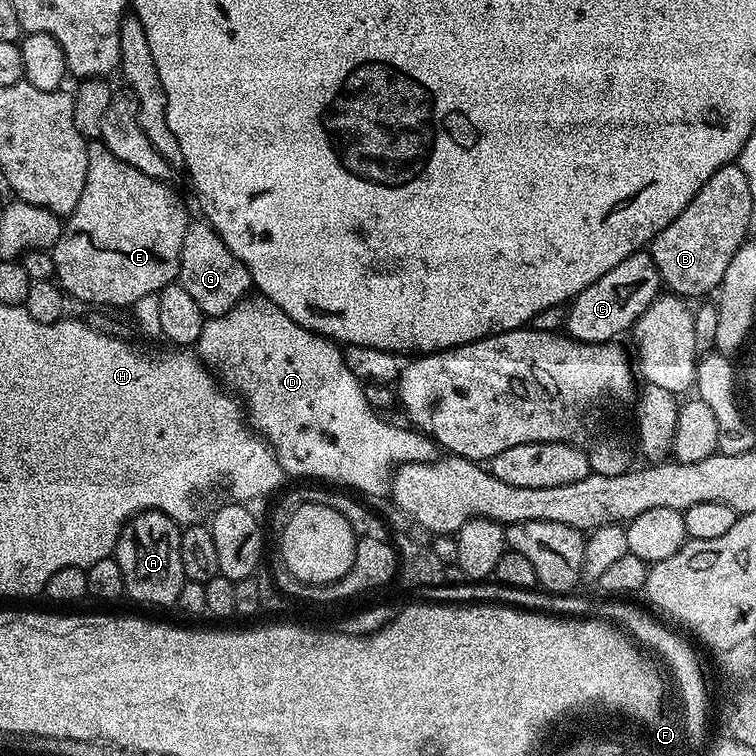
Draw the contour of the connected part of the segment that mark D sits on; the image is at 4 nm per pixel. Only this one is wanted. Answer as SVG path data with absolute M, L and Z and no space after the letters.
M245 298L241 300L240 303L235 304L234 307L232 307L232 309L229 310L229 312L227 312L226 314L222 314L221 316L213 316L211 318L205 319L204 325L202 326L202 334L200 335L199 340L196 341L194 348L195 351L198 353L204 367L207 368L208 371L211 372L212 375L220 381L221 385L223 385L225 389L231 390L242 401L243 407L246 409L246 419L248 423L251 424L253 429L259 432L260 435L268 441L268 445L270 445L270 447L274 450L274 454L278 458L278 462L281 464L282 467L284 467L284 471L289 477L313 476L313 478L316 480L337 480L338 483L345 484L345 486L343 486L345 489L354 490L352 488L357 488L358 491L365 492L365 494L368 496L387 497L390 492L389 477L391 477L394 471L394 466L399 466L402 464L428 464L432 460L437 459L438 445L436 441L432 439L431 436L424 435L423 432L417 430L415 427L412 426L403 426L404 428L399 428L399 426L396 424L387 424L387 422L383 420L383 418L385 417L381 415L381 413L377 411L377 409L372 408L370 402L367 401L366 394L364 393L364 384L354 374L350 374L350 366L346 366L346 362L344 361L344 354L339 343L329 340L326 336L320 336L316 332L312 332L311 330L309 330L309 328L303 328L301 324L299 324L298 322L294 322L287 314L285 314L281 308L277 308L260 298L255 298L256 300L252 299L253 298Z

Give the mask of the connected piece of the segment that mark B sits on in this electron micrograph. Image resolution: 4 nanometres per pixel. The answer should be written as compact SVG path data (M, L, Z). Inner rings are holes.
M739 163L727 164L710 174L710 182L706 182L706 186L702 186L702 190L694 194L690 206L686 206L686 210L682 210L682 214L678 214L678 218L674 218L674 222L666 226L666 230L662 230L652 239L650 251L654 266L658 266L661 285L669 293L681 298L707 297L715 291L726 274L726 266L730 266L730 258L734 258L734 254L750 235L752 208L754 201L750 198L750 182L746 180L746 174L740 169Z

